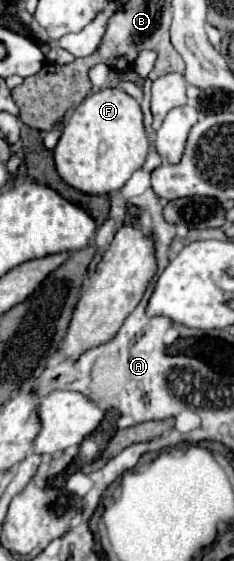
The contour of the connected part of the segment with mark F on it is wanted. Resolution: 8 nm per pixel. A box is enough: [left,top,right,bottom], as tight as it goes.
[53,89,149,195]

